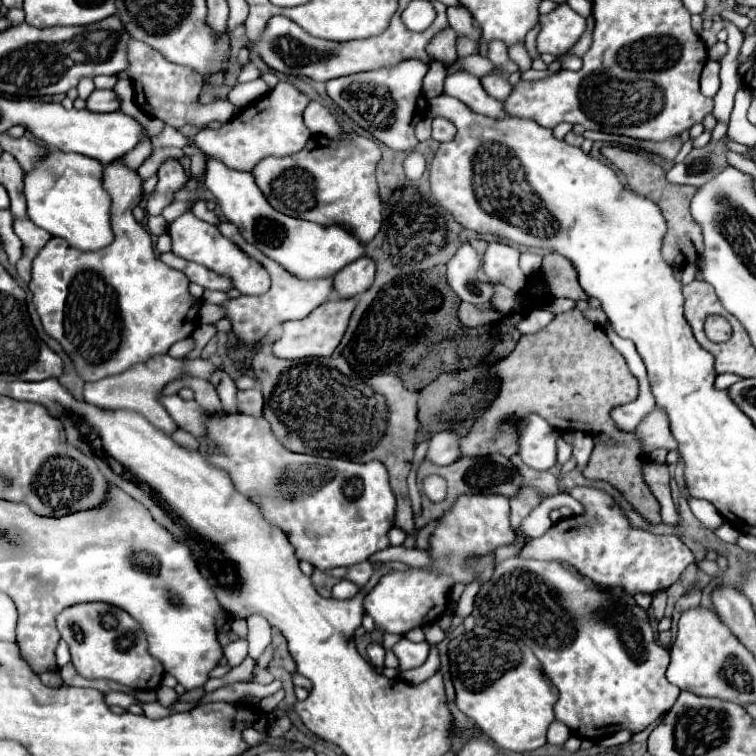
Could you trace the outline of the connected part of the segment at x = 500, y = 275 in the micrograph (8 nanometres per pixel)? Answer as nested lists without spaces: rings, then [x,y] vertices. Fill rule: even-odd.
[[[490,242],[484,254],[484,270],[488,280],[494,284],[508,286],[514,292],[522,292],[522,288],[526,286],[526,276],[518,266],[518,256],[518,248],[500,242]]]

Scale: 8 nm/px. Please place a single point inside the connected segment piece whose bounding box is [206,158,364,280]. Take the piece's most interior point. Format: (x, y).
(311, 251)

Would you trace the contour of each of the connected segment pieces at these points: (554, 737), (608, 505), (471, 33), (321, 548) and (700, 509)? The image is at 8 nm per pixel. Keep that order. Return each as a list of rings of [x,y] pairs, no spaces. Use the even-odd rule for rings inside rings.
[[[552,722],[550,728],[548,728],[548,744],[556,744],[556,746],[562,746],[568,738],[570,738],[570,728],[562,722]]]
[[[578,486],[569,490],[569,494],[582,502],[584,512],[580,516],[562,518],[558,524],[552,524],[544,536],[528,540],[522,556],[566,562],[600,586],[620,586],[628,596],[666,590],[680,578],[682,570],[694,562],[694,554],[680,538],[656,536],[634,528],[608,492],[594,486]]]
[[[464,6],[448,8],[448,24],[456,32],[456,36],[468,36],[468,40],[474,40],[480,46],[480,32],[472,24],[472,16]]]
[[[242,412],[208,416],[204,426],[202,456],[214,468],[228,472],[234,488],[258,504],[262,518],[282,528],[298,560],[306,560],[316,570],[326,572],[336,566],[350,566],[350,562],[364,562],[374,552],[390,546],[386,532],[394,526],[396,498],[382,462],[356,464],[338,458],[294,454],[274,438],[264,416]],[[208,442],[216,444],[218,452],[210,452]]]
[[[688,498],[688,504],[690,504],[690,510],[692,514],[710,530],[718,528],[724,518],[718,514],[718,510],[710,504],[710,502],[704,502],[704,500],[696,500],[696,498]]]

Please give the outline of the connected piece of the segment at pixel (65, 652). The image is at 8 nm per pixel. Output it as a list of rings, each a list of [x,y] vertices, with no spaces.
[[[60,640],[55,655],[58,667],[62,667],[71,661],[69,647],[64,640]]]

